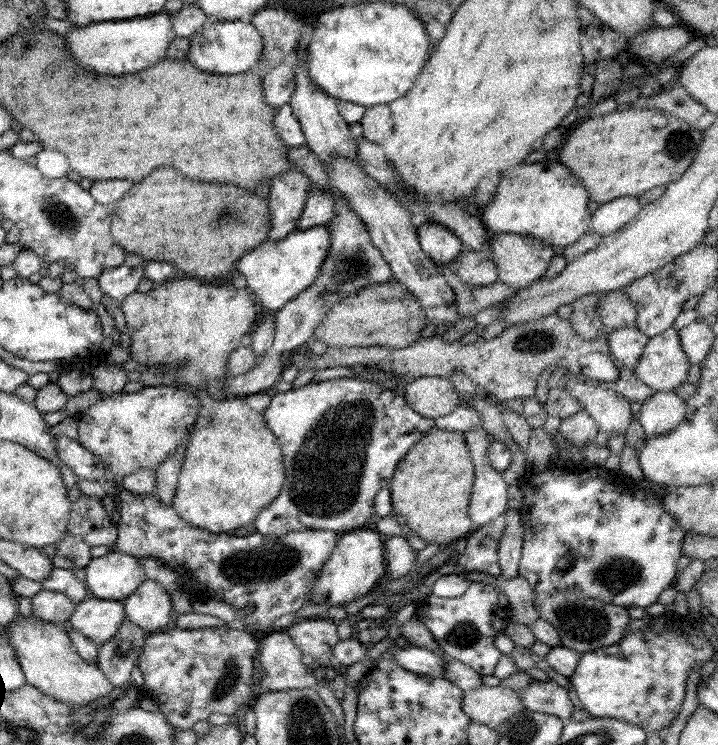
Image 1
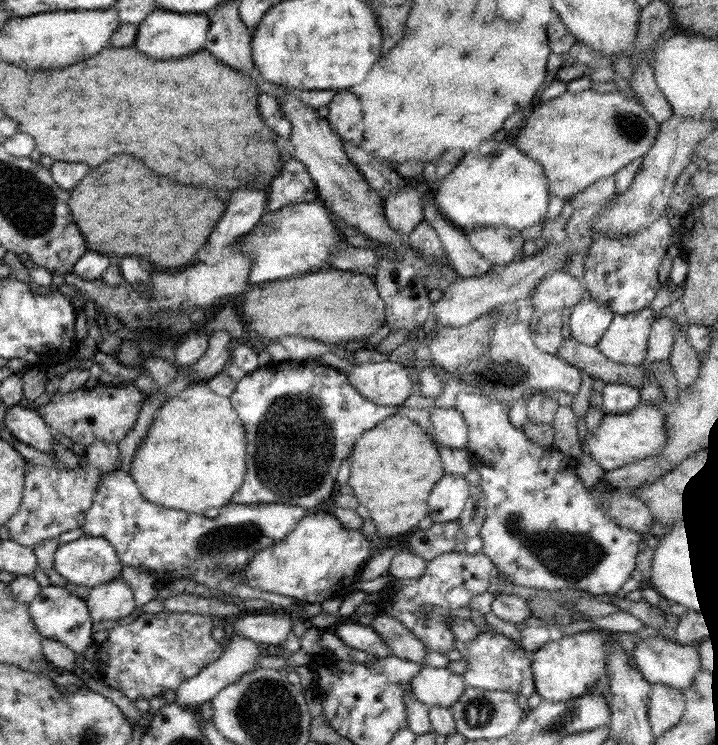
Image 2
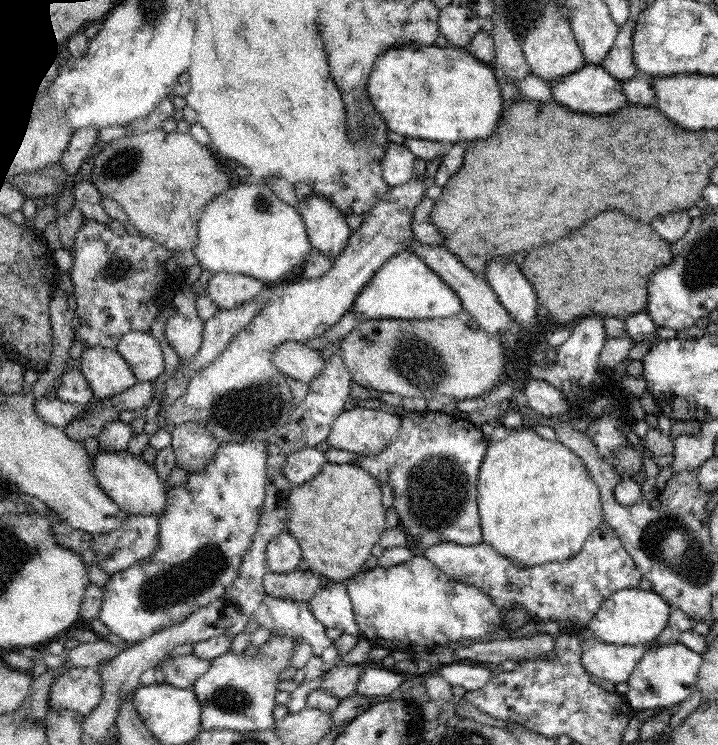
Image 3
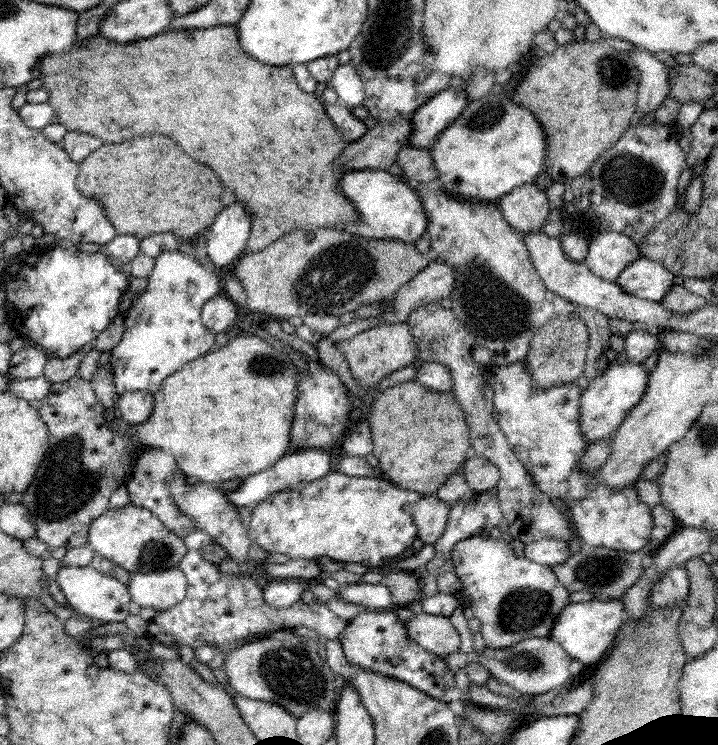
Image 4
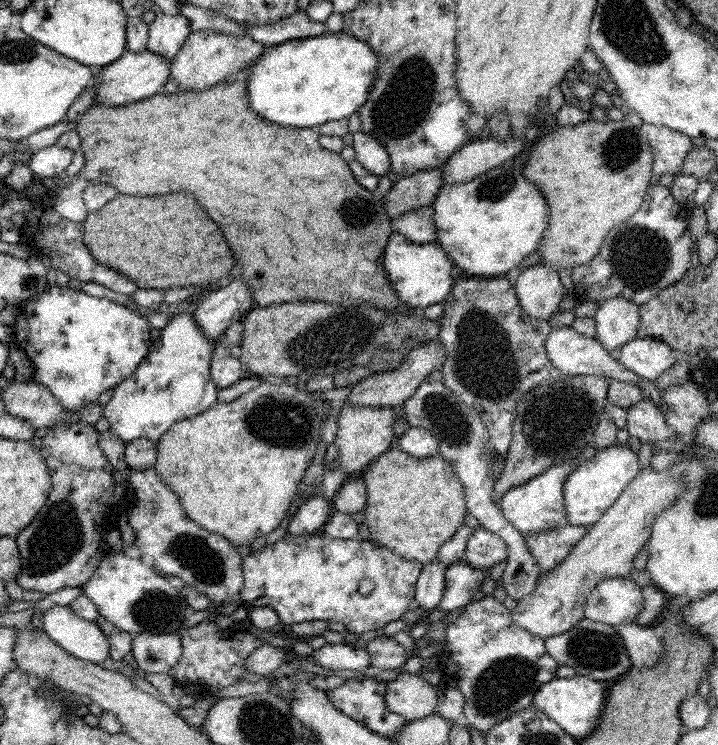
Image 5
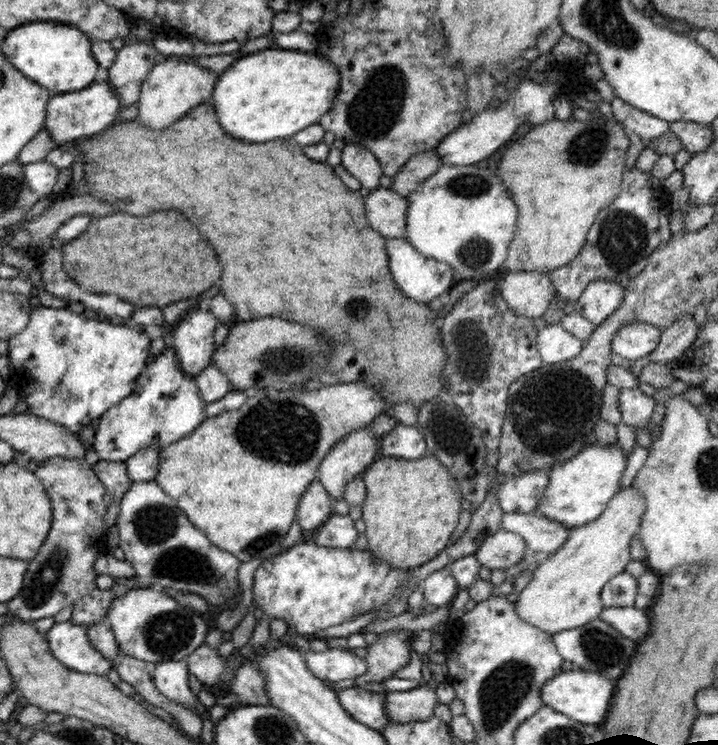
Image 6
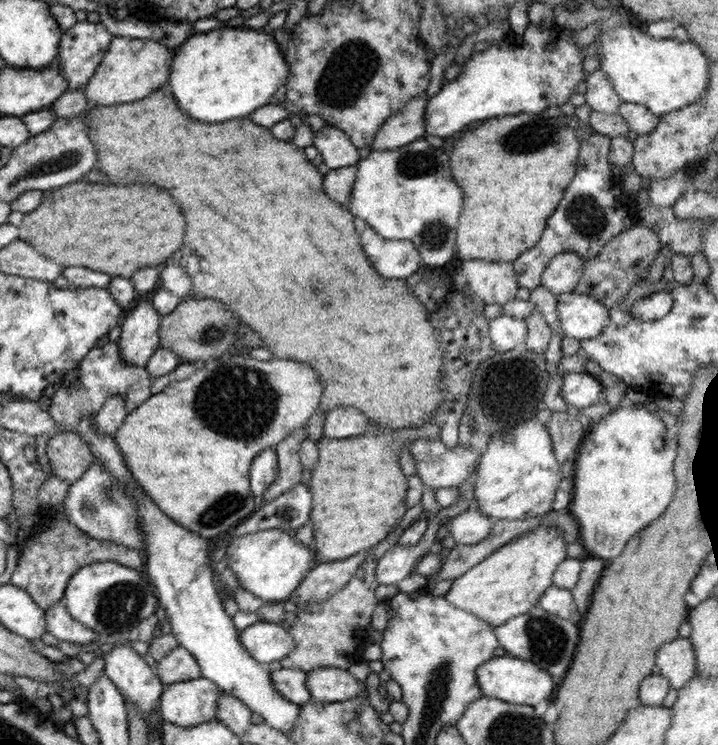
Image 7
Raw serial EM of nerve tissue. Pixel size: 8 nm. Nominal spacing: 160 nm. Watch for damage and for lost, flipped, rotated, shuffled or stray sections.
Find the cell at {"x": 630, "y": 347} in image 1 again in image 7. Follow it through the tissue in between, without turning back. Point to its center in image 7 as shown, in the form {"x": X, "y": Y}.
{"x": 562, "y": 276}

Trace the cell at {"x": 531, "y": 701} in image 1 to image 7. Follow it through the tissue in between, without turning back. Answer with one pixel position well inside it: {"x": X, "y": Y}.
{"x": 433, "y": 649}

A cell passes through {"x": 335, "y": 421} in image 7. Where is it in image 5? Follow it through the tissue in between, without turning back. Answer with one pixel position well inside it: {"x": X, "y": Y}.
{"x": 419, "y": 443}

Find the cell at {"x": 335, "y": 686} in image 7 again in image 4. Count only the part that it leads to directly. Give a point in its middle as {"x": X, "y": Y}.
{"x": 437, "y": 634}

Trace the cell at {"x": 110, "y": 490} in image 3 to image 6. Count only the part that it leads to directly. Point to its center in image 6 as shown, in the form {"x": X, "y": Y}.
{"x": 578, "y": 492}

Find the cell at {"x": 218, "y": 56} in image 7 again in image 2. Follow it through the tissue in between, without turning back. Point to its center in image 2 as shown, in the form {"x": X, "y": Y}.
{"x": 322, "y": 41}

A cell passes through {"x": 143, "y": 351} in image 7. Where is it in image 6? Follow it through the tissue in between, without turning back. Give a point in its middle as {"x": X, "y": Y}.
{"x": 192, "y": 339}

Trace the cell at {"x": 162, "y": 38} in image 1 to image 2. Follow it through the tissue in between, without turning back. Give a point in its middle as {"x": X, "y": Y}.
{"x": 54, "y": 40}

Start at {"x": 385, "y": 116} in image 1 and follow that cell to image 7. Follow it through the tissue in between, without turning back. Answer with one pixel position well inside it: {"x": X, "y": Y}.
{"x": 338, "y": 152}

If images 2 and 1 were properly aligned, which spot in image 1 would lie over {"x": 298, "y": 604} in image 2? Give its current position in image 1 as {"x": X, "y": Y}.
{"x": 332, "y": 622}

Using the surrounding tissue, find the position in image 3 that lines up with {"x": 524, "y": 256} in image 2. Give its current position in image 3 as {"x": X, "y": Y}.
{"x": 209, "y": 296}

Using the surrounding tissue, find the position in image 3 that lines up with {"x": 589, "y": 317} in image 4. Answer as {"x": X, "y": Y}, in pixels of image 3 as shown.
{"x": 169, "y": 410}

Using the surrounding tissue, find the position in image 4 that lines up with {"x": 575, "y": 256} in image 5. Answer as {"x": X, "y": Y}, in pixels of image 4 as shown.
{"x": 561, "y": 185}

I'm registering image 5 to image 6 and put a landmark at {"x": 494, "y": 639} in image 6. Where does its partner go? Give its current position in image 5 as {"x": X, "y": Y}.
{"x": 484, "y": 643}

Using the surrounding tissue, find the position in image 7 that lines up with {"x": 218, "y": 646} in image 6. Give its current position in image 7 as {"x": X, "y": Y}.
{"x": 166, "y": 616}

